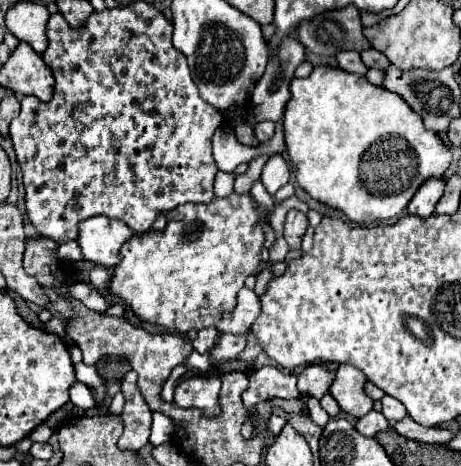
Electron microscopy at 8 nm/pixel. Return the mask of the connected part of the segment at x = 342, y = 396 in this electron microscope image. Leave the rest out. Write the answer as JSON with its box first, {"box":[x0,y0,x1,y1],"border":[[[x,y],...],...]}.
{"box":[331,366,374,418],"border":[[[339,366],[335,372],[335,382],[331,386],[331,396],[339,402],[341,410],[361,418],[373,409],[374,401],[363,392],[365,374],[353,366]]]}

